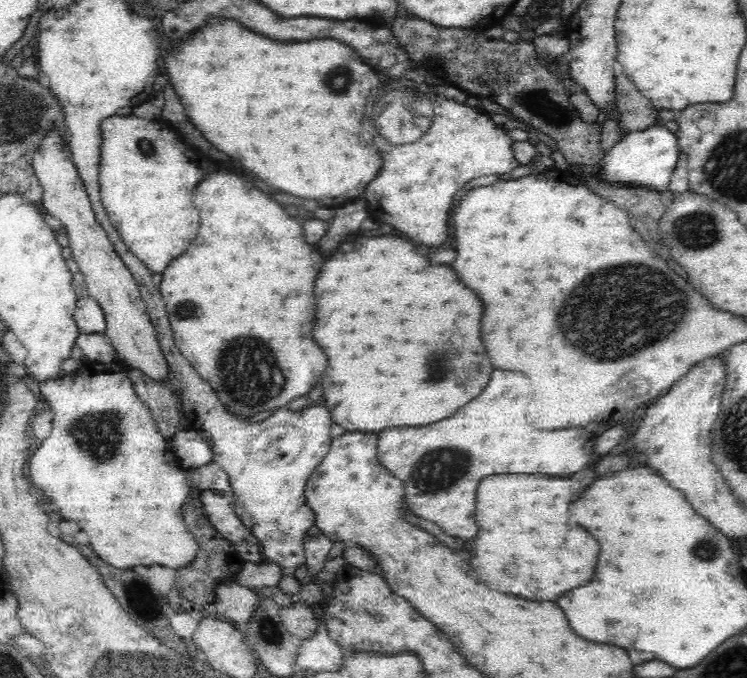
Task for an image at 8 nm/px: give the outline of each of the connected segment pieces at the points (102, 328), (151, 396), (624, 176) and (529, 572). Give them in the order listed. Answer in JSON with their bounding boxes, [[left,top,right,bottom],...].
[[74,294,106,334],[122,366,181,442],[596,123,681,190],[470,468,598,602]]

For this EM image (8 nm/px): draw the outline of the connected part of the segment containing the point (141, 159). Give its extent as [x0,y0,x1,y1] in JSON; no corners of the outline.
[98,114,204,273]

